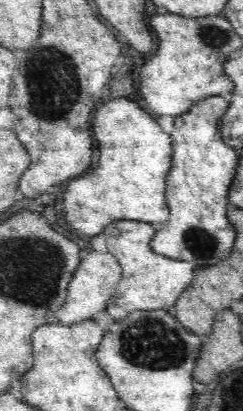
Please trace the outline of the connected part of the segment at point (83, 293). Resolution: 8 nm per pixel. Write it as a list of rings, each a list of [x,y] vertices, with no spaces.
[[[110,252],[88,253],[86,257],[82,257],[81,264],[70,281],[68,299],[62,305],[62,309],[56,311],[57,322],[60,325],[72,325],[92,320],[97,313],[107,309],[112,294],[122,277],[122,266]]]

